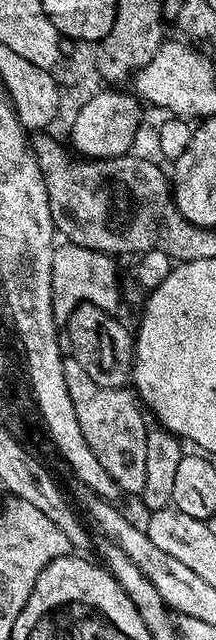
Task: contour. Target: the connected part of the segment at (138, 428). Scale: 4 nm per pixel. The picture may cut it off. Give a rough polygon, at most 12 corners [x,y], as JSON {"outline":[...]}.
{"outline":[[66,363],[80,432],[119,491],[141,495],[148,423],[129,389]]}

